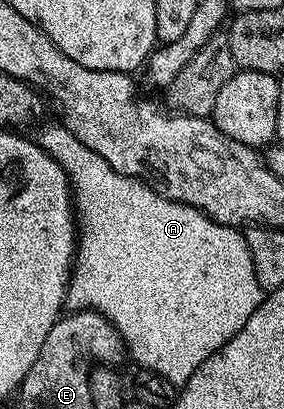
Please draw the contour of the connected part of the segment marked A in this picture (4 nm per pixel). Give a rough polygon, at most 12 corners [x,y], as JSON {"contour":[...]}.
{"contour":[[67,126],[72,311],[178,387],[264,300],[247,236]]}

